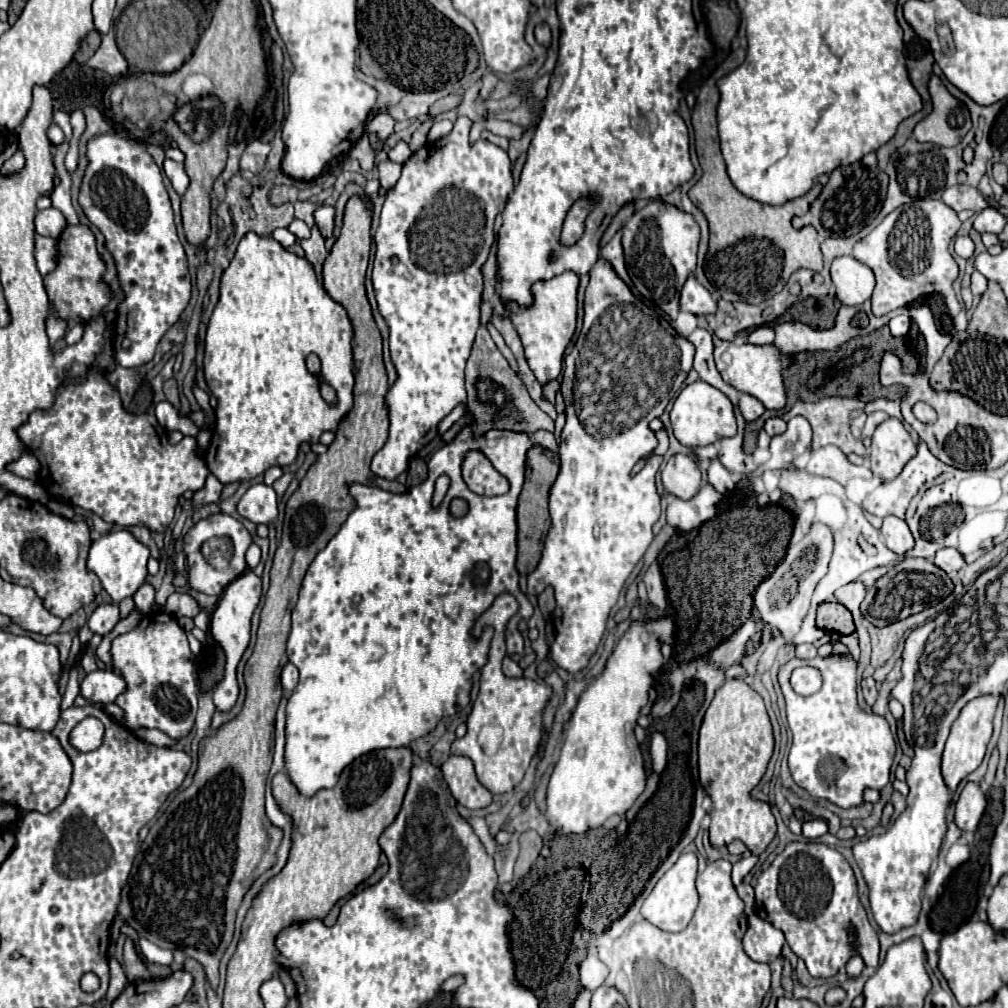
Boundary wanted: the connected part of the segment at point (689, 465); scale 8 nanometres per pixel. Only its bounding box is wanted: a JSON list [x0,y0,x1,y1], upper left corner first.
[661,455,701,501]

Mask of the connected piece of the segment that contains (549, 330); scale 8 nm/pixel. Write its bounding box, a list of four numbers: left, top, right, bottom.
[509,273,579,385]

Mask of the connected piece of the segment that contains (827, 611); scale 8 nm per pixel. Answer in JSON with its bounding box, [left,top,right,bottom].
[817,603,855,635]

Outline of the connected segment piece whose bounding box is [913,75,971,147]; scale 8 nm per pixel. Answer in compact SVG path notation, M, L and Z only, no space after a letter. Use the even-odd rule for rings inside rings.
M931 75L929 93L933 99L933 113L915 125L915 139L929 141L941 147L955 147L971 129L969 113L947 91L937 75Z

